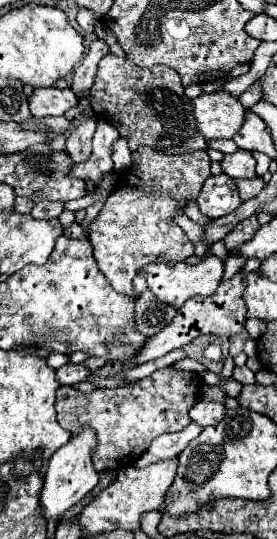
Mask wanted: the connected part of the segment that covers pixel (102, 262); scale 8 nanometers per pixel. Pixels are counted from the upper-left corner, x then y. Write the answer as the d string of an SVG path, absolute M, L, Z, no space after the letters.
M141 146L135 152L131 152L133 164L131 168L121 176L121 184L117 184L107 198L105 206L97 214L97 218L89 224L89 242L93 244L93 254L99 264L99 270L105 274L109 284L115 288L115 292L123 292L131 298L135 298L135 288L133 288L133 278L137 272L153 262L183 262L185 258L193 256L193 244L185 236L185 232L177 226L175 216L183 214L185 206L189 202L197 200L197 194L211 176L209 172L209 156L205 150L189 152L189 154L179 154L179 156L167 156L161 154L149 146Z

